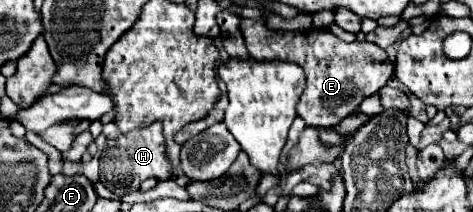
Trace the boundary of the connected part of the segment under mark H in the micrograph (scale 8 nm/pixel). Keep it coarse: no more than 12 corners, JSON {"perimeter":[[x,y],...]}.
{"perimeter":[[163,125],[139,127],[103,155],[101,183],[115,195],[171,177]]}

